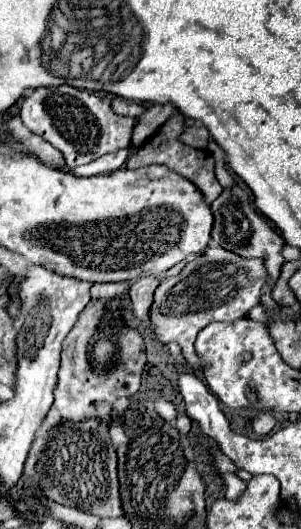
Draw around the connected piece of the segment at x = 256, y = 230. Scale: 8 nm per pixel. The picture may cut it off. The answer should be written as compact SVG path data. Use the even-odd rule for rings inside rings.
M234 184L234 186L230 186L230 188L224 188L224 192L220 194L220 198L214 200L212 212L214 212L212 240L214 240L216 244L220 244L222 248L226 248L226 250L230 250L230 252L234 252L234 254L238 254L238 256L244 256L244 258L262 258L262 260L266 262L268 274L270 274L270 282L266 284L266 290L264 290L264 296L262 296L262 304L272 312L270 320L276 320L278 314L280 314L280 312L278 312L280 308L278 308L276 302L270 298L270 290L272 290L272 286L276 284L276 280L278 280L278 276L280 276L280 268L282 268L282 264L284 264L284 258L282 258L282 254L280 254L280 248L282 248L284 242L282 242L280 234L264 220L262 214L256 212L256 208L252 206L252 200L250 200L250 192L248 192L246 188L242 188L242 186L238 186L238 184ZM222 208L228 208L228 210L232 212L232 216L234 216L234 222L238 224L238 230L236 230L234 234L224 234Z

